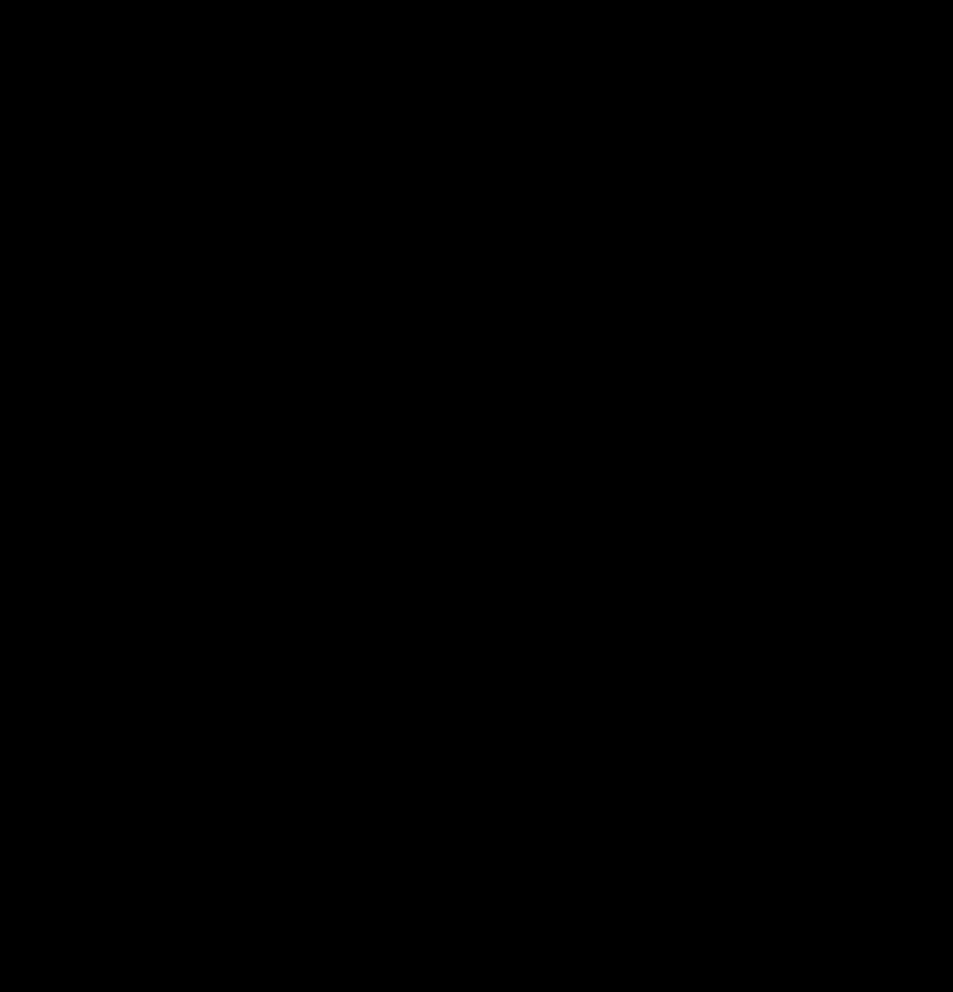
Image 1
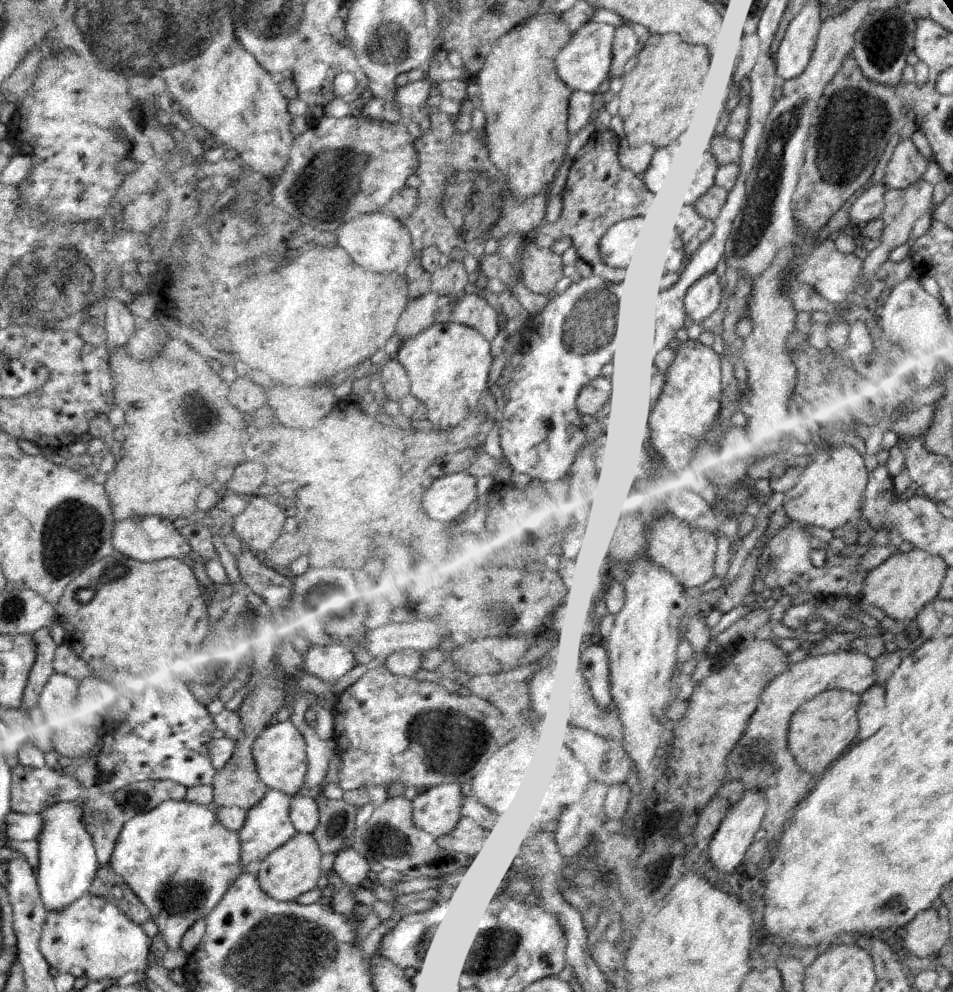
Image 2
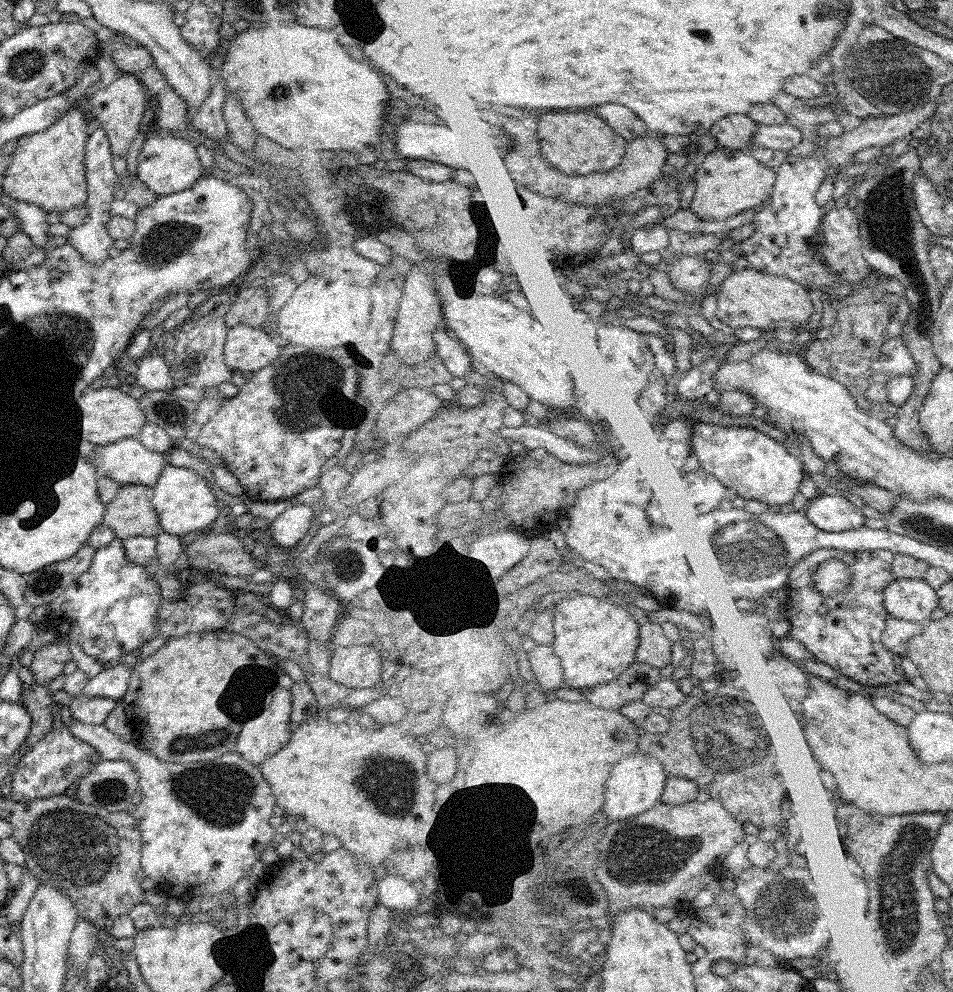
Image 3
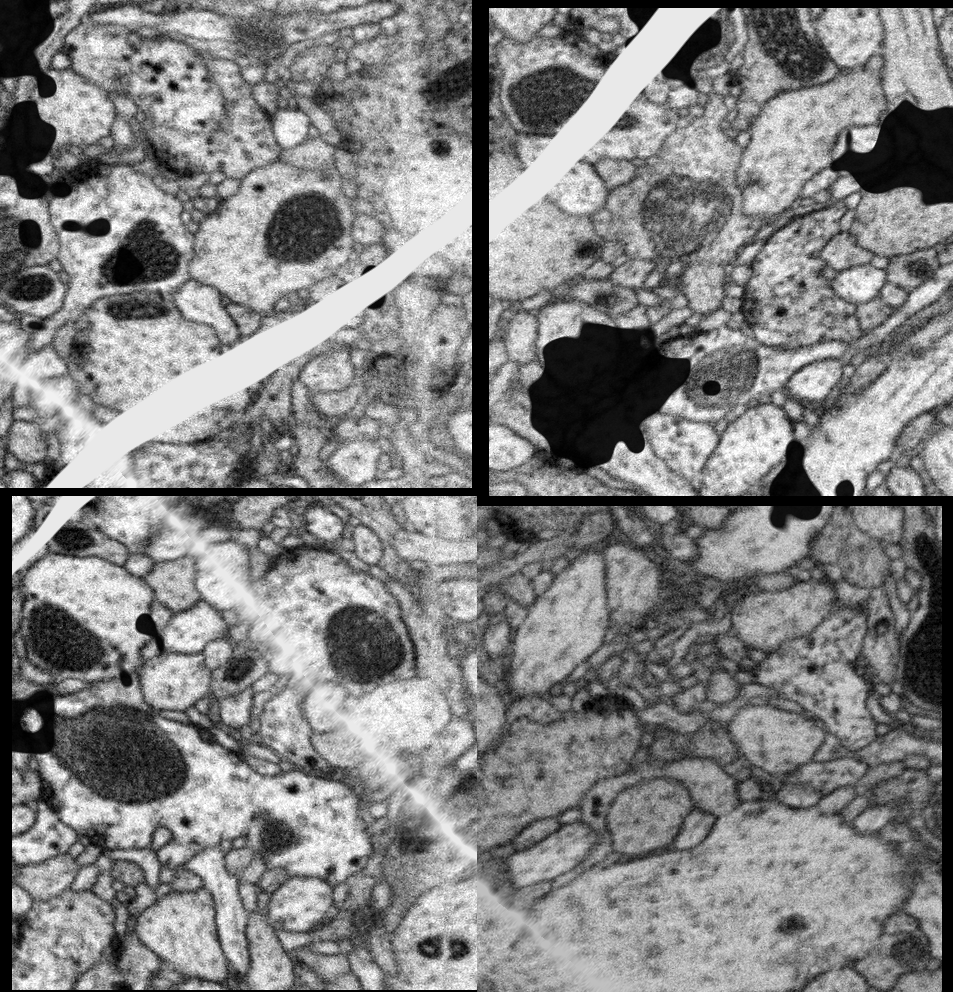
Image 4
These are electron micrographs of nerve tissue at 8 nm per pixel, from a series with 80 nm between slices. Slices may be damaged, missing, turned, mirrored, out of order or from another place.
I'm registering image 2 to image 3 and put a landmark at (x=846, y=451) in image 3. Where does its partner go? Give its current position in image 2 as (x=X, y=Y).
(x=756, y=328)

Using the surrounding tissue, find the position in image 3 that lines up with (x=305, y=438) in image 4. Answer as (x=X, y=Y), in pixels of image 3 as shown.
(x=316, y=605)

